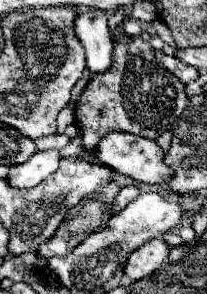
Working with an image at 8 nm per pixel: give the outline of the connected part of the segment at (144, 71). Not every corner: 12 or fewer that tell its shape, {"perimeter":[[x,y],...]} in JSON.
{"perimeter":[[147,31],[119,37],[83,89],[87,153],[111,131],[157,139],[189,101]]}

